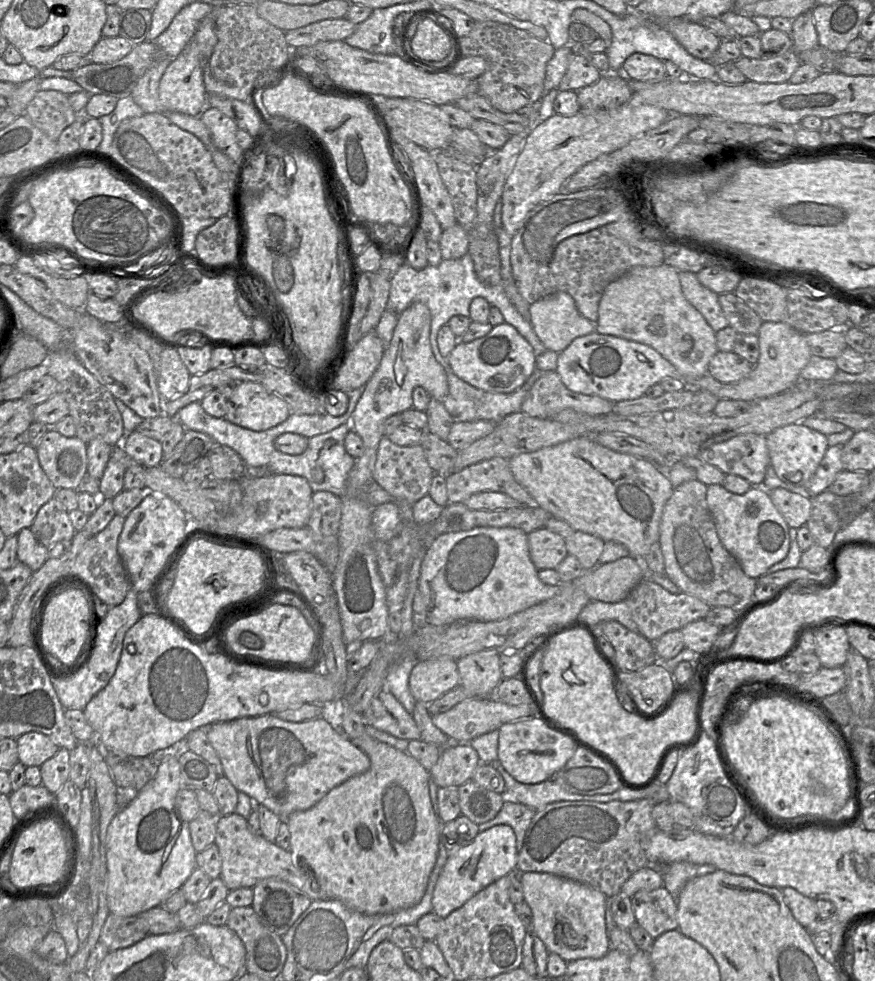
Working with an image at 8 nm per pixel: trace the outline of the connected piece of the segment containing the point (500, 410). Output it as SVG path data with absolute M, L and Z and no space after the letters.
M433 353L437 362L444 368L447 383L448 383L448 394L443 400L443 404L449 414L453 417L454 422L471 422L478 420L487 420L494 423L499 423L507 415L512 413L521 412L522 403L528 394L529 390L536 382L536 380L542 375L542 371L535 369L531 376L526 382L510 393L494 393L488 392L482 389L478 389L467 382L458 378L452 371L448 359L444 358L441 353Z

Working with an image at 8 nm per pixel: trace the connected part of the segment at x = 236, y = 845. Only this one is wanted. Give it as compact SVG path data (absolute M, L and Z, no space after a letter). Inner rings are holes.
M236 812L217 817L214 844L222 859L220 878L229 891L253 888L261 880L277 878L302 892L312 901L327 899L314 875L301 862L297 861L289 850L279 847L275 842L266 840L261 834L253 834L249 830L247 819Z

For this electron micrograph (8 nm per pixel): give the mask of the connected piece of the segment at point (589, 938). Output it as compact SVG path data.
M521 872L524 902L532 910L530 931L537 935L549 953L556 953L566 962L604 957L610 950L605 912L608 897L579 881L552 873Z

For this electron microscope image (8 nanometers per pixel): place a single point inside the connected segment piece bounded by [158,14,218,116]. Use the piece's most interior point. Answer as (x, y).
(181, 89)

